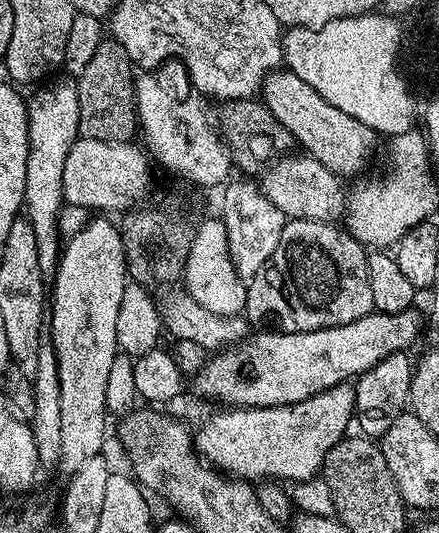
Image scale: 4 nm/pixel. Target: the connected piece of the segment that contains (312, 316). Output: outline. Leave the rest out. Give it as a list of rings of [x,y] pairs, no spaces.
[[[286,219],[279,246],[248,281],[243,316],[250,325],[279,332],[314,332],[355,322],[374,311],[371,282],[367,282],[368,261],[366,245],[359,243],[344,227],[324,220]]]

